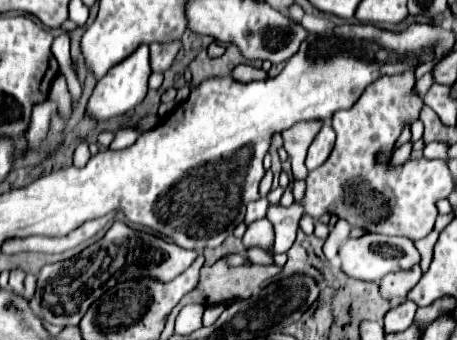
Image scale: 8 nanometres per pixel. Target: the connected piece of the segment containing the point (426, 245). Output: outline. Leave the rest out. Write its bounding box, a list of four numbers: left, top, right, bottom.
[414,230,438,272]

